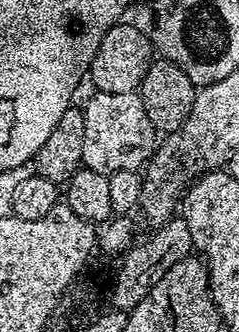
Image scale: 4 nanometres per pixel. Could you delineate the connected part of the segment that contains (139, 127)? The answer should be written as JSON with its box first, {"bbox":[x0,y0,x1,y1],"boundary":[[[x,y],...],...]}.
{"bbox":[83,91,157,175],"boundary":[[[96,91],[83,106],[85,141],[83,165],[97,173],[111,175],[119,170],[138,171],[151,157],[157,146],[157,133],[148,120],[139,94],[103,93]]]}

